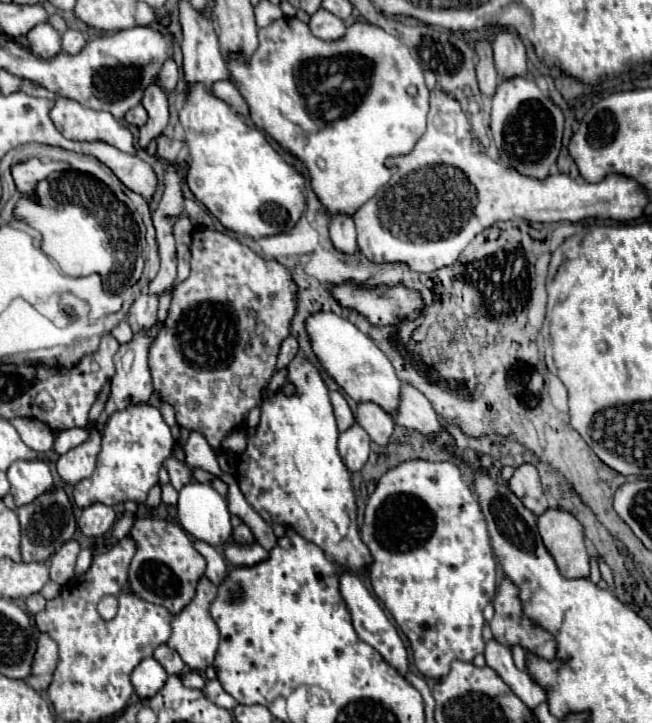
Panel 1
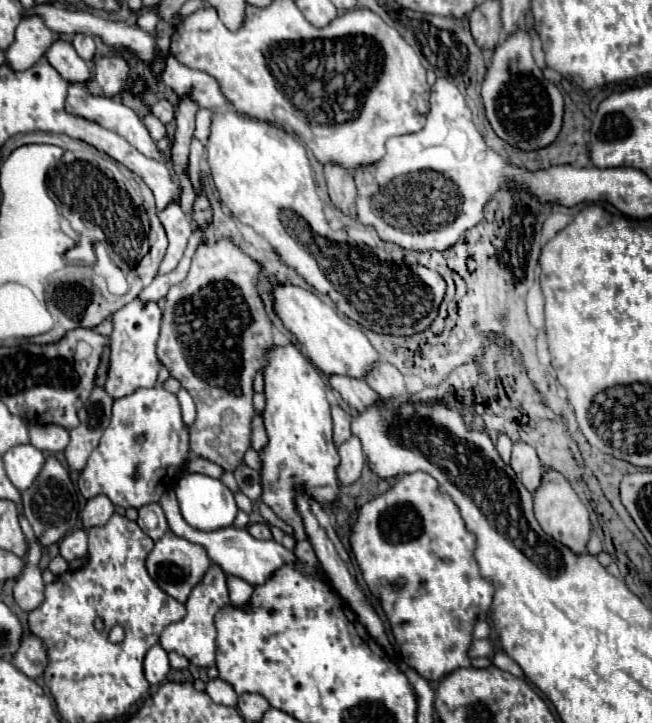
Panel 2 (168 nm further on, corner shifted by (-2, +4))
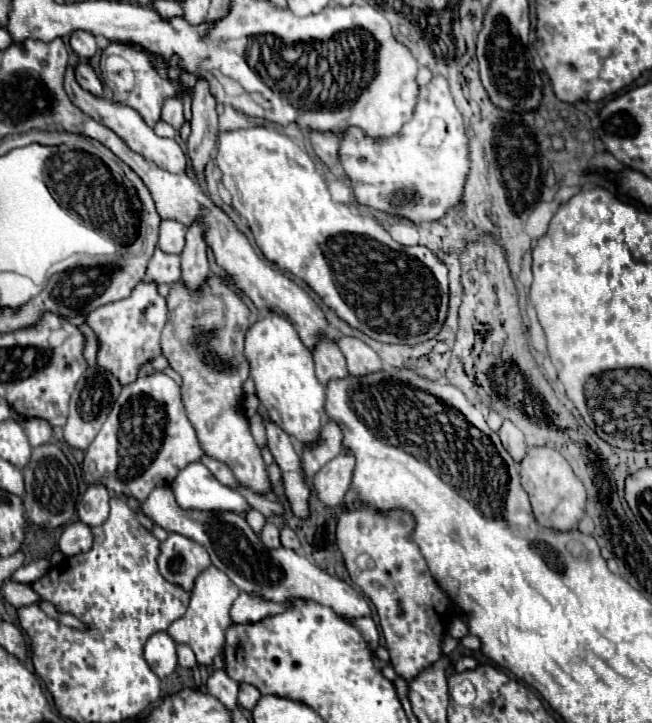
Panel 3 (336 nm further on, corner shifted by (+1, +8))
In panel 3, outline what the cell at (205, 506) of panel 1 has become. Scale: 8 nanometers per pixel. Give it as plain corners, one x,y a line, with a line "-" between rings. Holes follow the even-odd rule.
192,462
172,482
172,492
180,508
200,512
236,512
242,514
250,506
240,492
220,484
202,462

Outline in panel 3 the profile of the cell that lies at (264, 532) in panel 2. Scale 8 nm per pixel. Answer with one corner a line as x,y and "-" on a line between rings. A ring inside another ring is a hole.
266,522
264,528
262,528
262,532
260,532
260,540
262,540
262,544
264,544
266,548
278,548
278,546
280,546
278,532
280,532
280,530
278,530
274,524

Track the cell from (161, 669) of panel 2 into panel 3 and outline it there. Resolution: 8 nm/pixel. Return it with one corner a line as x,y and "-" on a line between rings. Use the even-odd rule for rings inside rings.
156,632
144,646
144,658
158,678
164,678
176,668
176,642
166,632

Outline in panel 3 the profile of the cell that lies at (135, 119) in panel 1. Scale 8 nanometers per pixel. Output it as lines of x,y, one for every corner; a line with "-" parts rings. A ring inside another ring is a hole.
174,96
174,98
168,98
164,102
164,108
162,108
162,120
168,122
170,126
174,126
176,130
180,130
180,126
184,124
184,116
182,116
182,102

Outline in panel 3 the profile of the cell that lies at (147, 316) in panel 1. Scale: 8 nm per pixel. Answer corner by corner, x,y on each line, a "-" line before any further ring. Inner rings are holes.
156,248
150,264
146,278
148,282
156,284
174,284
180,280
180,256
174,254
164,254
160,248

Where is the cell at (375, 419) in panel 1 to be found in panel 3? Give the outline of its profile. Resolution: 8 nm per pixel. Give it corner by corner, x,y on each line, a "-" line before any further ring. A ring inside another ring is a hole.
324,338
316,346
314,362
316,362
316,378
324,386
328,384
328,380
342,380
344,376
350,374
346,360
344,360
344,354
336,346
336,342
332,342
330,338

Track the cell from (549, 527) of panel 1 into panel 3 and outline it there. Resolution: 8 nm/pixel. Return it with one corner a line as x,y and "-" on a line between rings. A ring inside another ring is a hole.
530,448
520,462
520,480
530,496
534,516
540,526
570,532
576,530
586,514
586,490
582,480
572,472
564,456
552,448

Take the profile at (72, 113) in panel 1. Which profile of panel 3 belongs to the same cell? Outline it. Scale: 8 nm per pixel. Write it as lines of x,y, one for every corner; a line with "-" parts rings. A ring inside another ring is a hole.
68,66
68,68
66,68
64,88
66,88
66,92
68,92
70,100
72,100
72,102
82,110
82,112
86,112
86,114
88,114
88,116
92,116
96,122
100,122
100,124
108,126
110,130
114,130
114,132
116,132
116,134
118,134
118,136
128,144
128,148
130,148
130,150
138,152
140,156
144,156
144,158
148,158
148,160
154,160
160,168
164,168
164,170
168,170
168,172
182,174
182,172
186,170
188,160
186,160
186,154
182,152
182,148
178,146
178,142
176,142
176,140
156,136
156,134
154,134
154,130
152,130
144,120
142,120
142,116
140,116
134,108
130,108
130,106
126,106
126,104
120,104
120,102
116,102
116,100
112,100
112,98
92,96
88,90
82,90
82,88
78,86
78,82
74,80
74,70
72,70
72,66

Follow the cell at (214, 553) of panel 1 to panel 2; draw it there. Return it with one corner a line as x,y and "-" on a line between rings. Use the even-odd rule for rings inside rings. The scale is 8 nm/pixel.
229,576
229,596
231,596
231,606
239,608
239,610
249,610
251,606
251,596
253,596
253,586
247,584
241,578

